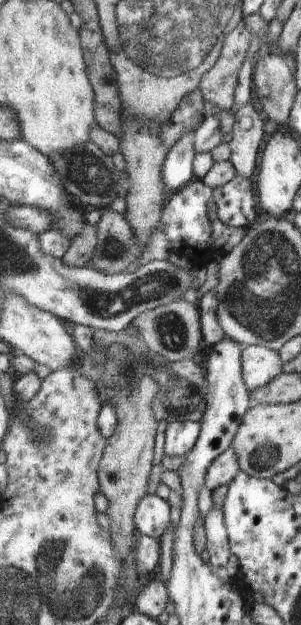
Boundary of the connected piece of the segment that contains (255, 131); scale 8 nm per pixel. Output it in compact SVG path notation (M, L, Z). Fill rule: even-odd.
M250 103L235 111L234 119L232 140L228 144L231 151L230 160L238 174L244 175L246 179L253 179L258 149L264 139L262 119Z

